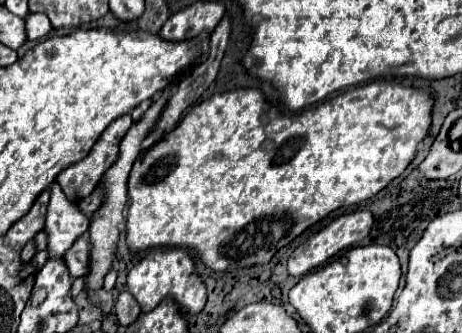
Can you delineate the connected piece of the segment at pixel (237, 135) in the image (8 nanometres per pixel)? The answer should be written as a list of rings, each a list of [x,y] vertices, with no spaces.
[[[373,81],[361,87],[355,87],[351,91],[345,91],[321,105],[315,105],[311,109],[299,111],[299,113],[289,113],[281,115],[277,107],[271,107],[265,103],[263,95],[257,89],[239,89],[239,91],[227,91],[221,95],[213,95],[211,99],[195,105],[181,121],[179,125],[159,143],[149,147],[135,163],[129,175],[127,191],[129,191],[129,213],[127,213],[127,247],[131,253],[151,249],[151,247],[185,247],[189,251],[195,251],[197,259],[213,269],[213,271],[227,271],[233,267],[251,267],[251,265],[261,265],[269,263],[271,257],[291,243],[299,231],[299,219],[295,219],[297,213],[307,213],[307,227],[329,215],[331,211],[347,205],[355,205],[359,201],[365,201],[373,197],[377,191],[387,187],[395,177],[399,177],[407,165],[413,161],[417,153],[417,145],[423,141],[423,137],[429,131],[431,125],[431,107],[433,99],[425,91],[415,91],[411,87],[405,87],[397,81],[393,83],[383,83],[383,81]]]

